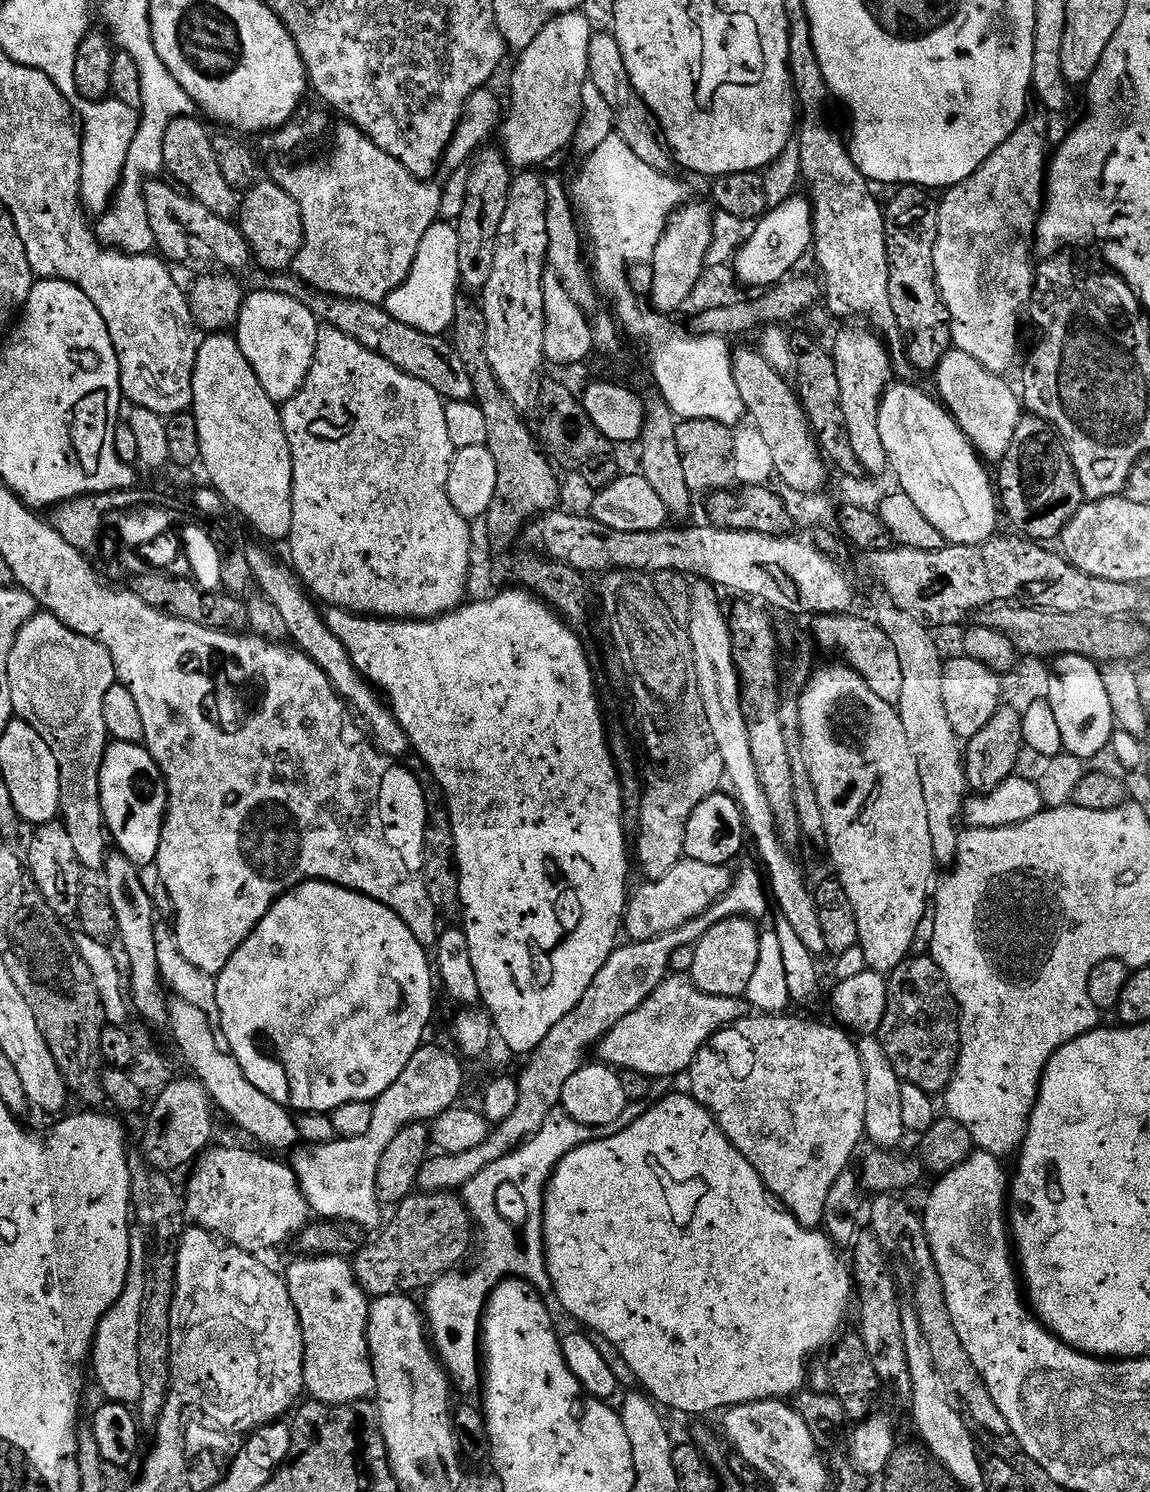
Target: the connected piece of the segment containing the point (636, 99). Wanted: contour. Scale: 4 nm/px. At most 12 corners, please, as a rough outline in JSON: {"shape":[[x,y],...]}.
{"shape":[[593,31],[588,79],[614,110],[615,135],[654,170],[673,155],[634,90],[611,31]]}

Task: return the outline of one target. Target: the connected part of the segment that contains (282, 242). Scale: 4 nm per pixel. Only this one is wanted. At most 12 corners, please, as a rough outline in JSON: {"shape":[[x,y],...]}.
{"shape":[[275,180],[248,189],[238,227],[255,263],[284,274],[304,241],[302,210]]}

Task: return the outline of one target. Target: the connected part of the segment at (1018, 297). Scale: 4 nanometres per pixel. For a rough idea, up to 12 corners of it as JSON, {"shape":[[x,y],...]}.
{"shape":[[1047,115],[939,201],[953,345],[1007,373],[1034,288]]}

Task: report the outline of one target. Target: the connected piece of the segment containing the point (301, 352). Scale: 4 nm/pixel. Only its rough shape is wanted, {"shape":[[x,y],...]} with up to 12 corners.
{"shape":[[286,294],[245,295],[234,335],[270,399],[300,393],[320,327]]}

